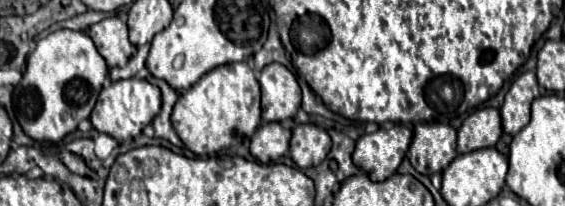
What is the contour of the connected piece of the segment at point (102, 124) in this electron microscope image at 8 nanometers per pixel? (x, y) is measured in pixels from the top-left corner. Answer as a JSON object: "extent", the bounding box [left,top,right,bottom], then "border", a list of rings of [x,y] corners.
{"extent":[89,77,161,143],"border":[[[131,77],[131,79],[123,79],[123,81],[113,81],[107,87],[103,87],[89,119],[95,127],[95,131],[111,135],[113,139],[117,139],[121,143],[131,137],[137,137],[143,131],[143,127],[153,121],[153,117],[159,113],[159,109],[161,109],[159,87],[151,85],[149,81]]]}

